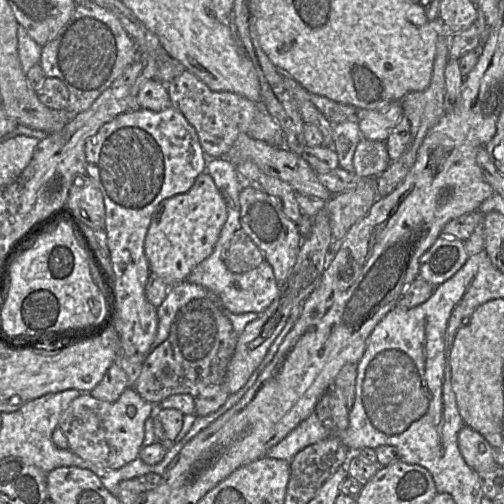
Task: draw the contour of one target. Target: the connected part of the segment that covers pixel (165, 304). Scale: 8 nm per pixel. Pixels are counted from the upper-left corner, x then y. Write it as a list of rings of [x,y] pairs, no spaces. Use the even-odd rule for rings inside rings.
[[[188,281],[170,286],[166,298],[157,307],[158,329],[151,350],[168,338],[177,312],[191,300],[199,298],[216,299],[211,291]]]

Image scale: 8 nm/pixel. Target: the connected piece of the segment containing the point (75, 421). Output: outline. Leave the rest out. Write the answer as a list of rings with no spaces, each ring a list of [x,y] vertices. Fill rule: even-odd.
[[[127,387],[115,402],[99,400],[90,393],[82,393],[62,413],[58,427],[67,438],[68,448],[77,456],[106,469],[118,469],[139,457],[145,436],[145,421],[152,417],[154,407],[134,387]],[[129,406],[136,408],[134,417],[127,415]]]

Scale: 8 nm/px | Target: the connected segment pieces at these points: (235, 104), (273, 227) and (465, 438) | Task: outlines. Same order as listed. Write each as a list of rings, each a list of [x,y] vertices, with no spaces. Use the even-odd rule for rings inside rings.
[[[184,70],[166,84],[170,105],[177,109],[194,128],[204,154],[208,158],[225,157],[241,133],[247,133],[256,113],[264,110],[255,103],[233,92],[212,91],[191,72]]]
[[[248,185],[239,193],[241,229],[261,250],[264,260],[270,264],[274,277],[280,285],[294,265],[303,237],[297,225],[285,216],[274,197],[269,196],[257,185]]]
[[[467,425],[458,433],[458,447],[467,465],[476,473],[491,471],[498,466],[488,441]]]

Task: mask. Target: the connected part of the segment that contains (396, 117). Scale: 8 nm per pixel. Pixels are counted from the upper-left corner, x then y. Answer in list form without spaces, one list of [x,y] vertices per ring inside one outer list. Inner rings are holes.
[[[399,101],[391,102],[382,110],[359,111],[358,127],[362,138],[386,141],[403,116]]]

